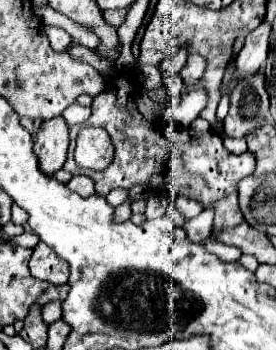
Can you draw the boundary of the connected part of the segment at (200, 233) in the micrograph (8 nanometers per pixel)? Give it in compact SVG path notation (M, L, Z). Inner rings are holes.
M206 207L198 217L188 219L184 223L184 229L188 233L188 239L192 243L200 243L202 239L206 239L208 233L210 233L210 229L212 229L212 219L214 219L214 211L210 207Z

